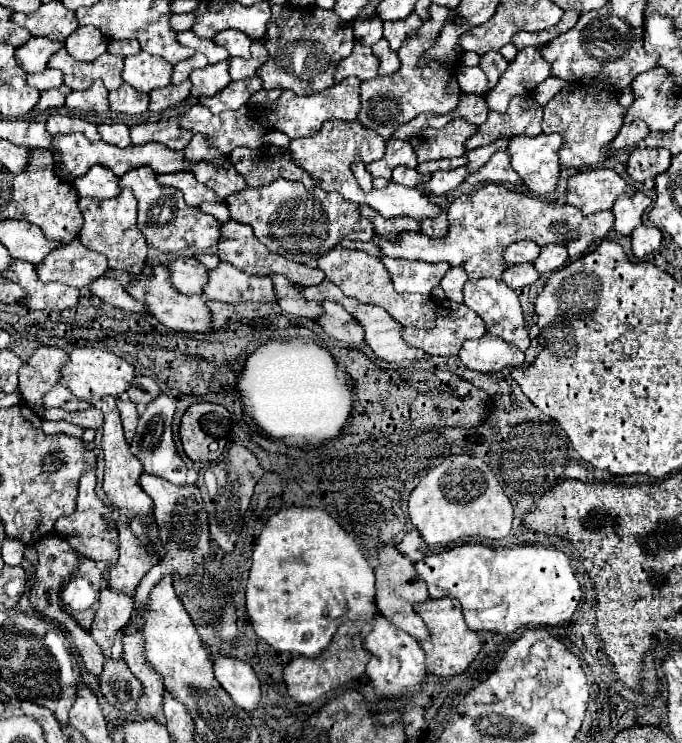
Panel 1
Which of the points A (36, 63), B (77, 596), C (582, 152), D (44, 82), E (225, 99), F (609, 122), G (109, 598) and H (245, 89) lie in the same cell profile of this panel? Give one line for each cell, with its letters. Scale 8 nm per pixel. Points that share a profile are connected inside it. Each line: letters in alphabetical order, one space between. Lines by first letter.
A
B
C F
D
E H
G

